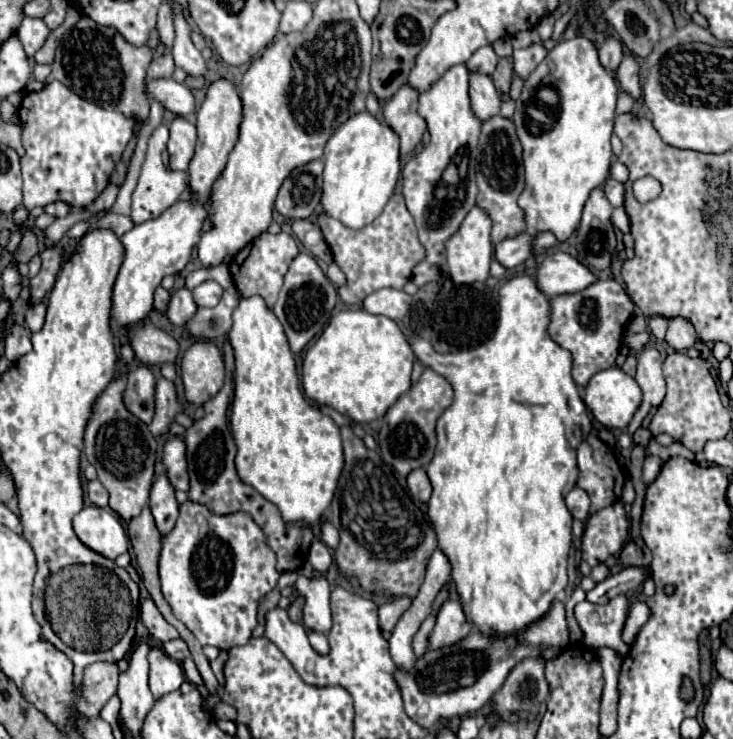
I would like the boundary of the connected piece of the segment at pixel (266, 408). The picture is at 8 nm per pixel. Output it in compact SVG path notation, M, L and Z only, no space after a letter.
M246 297L240 301L238 309L234 311L234 325L228 339L234 347L236 357L230 427L238 447L238 477L246 485L254 487L264 499L272 501L280 509L282 519L286 523L306 519L308 525L314 525L320 521L326 507L330 505L338 477L344 467L340 427L332 421L332 417L324 415L316 405L306 401L300 389L296 361L290 351L284 327L280 325L278 317L272 313L272 309L266 305L262 297Z

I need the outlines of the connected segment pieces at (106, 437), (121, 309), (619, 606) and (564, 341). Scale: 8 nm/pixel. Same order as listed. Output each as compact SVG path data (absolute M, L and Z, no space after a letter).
M122 371L94 401L92 415L84 431L84 455L88 463L96 467L98 481L110 493L110 509L128 521L140 515L142 507L148 503L148 493L154 479L156 439L146 423L132 417L132 413L124 409L124 377L126 373Z
M176 201L158 219L140 223L120 237L124 243L124 261L112 293L112 313L110 313L112 331L124 329L126 325L142 321L144 317L150 315L154 289L160 285L164 275L176 275L186 267L192 247L200 239L204 217L206 209L202 201Z
M626 595L614 597L608 605L594 605L588 601L580 601L574 607L576 621L584 633L586 647L600 649L600 645L608 645L616 649L620 655L628 653L628 645L622 643L620 633L628 613Z
M600 279L580 293L554 297L550 305L552 305L552 321L548 333L560 347L572 353L574 359L572 375L578 385L584 387L594 373L616 365L626 325L634 313L634 303L620 283L616 283L614 279Z

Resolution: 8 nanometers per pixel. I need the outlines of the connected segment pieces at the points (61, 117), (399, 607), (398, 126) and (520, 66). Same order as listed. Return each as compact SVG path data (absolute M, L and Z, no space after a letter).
M52 81L42 91L24 95L18 107L18 117L22 125L22 145L26 149L26 155L20 159L26 209L44 207L54 201L64 201L74 207L90 205L96 199L96 195L102 193L102 189L108 185L108 177L116 161L120 159L120 153L134 135L132 119L80 99L66 85L60 85L60 81Z
M408 597L380 605L380 629L386 637L388 637L388 633L392 633L396 621L404 615L404 609L408 609L408 605L410 605Z
M408 83L402 85L384 105L384 121L400 135L400 153L408 155L420 143L426 121L420 117L418 109L418 91Z
M532 43L526 49L514 51L514 73L518 77L526 79L546 55L548 55L548 51L546 51L546 47L542 43Z

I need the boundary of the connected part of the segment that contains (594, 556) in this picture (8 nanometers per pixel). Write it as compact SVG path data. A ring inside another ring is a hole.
M616 501L610 507L600 509L586 521L582 537L582 559L596 567L610 555L616 555L628 539L628 517L624 503Z

